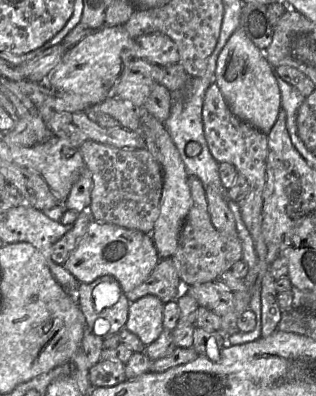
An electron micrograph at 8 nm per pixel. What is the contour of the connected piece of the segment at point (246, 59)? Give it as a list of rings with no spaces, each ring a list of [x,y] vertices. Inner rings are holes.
[[[240,26],[230,36],[218,56],[215,83],[237,118],[268,135],[282,106],[274,68],[263,52],[265,51],[258,49]]]

